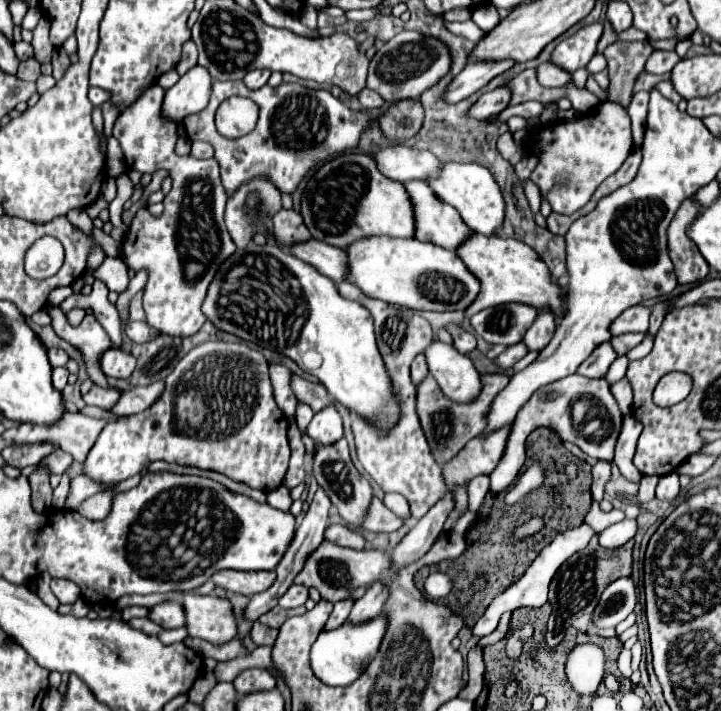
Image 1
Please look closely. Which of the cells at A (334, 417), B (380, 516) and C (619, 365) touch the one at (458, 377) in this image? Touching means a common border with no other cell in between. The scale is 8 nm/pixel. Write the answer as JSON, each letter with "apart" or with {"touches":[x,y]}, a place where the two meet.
{"A":"apart","B":"apart","C":"apart"}

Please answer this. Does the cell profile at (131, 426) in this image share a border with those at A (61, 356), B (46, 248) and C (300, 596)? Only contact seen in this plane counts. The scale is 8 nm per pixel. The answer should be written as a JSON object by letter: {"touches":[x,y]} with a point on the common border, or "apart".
{"A":"apart","B":"apart","C":"apart"}

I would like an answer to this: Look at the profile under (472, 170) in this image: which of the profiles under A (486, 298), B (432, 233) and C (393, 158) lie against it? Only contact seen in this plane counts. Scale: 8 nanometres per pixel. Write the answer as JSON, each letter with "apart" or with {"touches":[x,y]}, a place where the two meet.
{"A":{"touches":[485,234]},"B":{"touches":[451,206]},"C":{"touches":[437,175]}}

